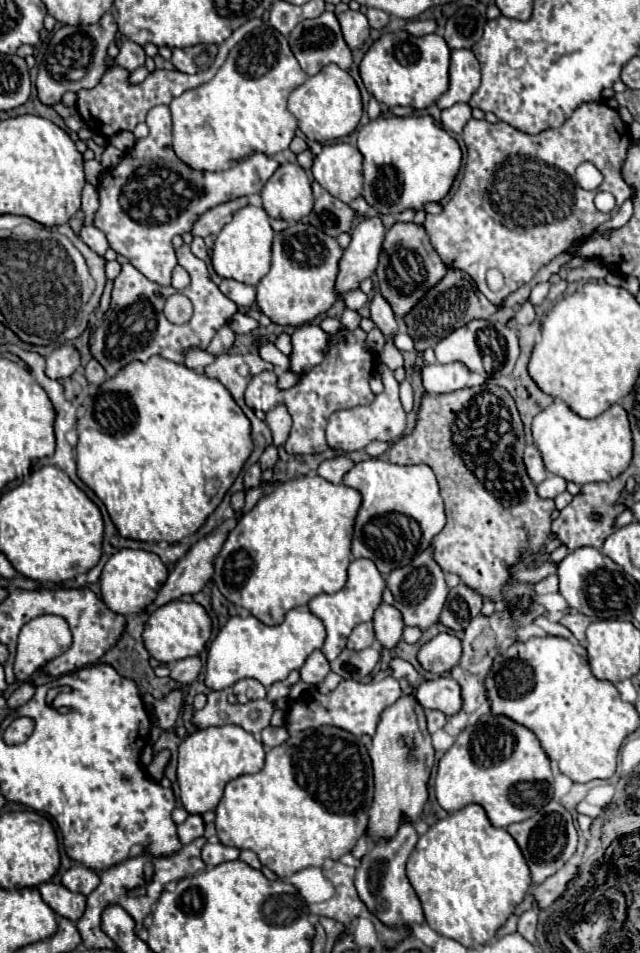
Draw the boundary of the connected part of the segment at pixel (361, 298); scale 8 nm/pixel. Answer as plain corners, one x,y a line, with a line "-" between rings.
355,289
355,291
347,291
347,295
343,295
343,299
345,299
345,305
347,307
351,307
351,309
361,309
365,303
367,303
367,295
365,293
361,293
359,289

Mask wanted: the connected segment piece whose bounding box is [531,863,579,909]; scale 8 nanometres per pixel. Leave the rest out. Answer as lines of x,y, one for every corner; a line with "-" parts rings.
567,863
567,865
563,865
555,875
551,875
545,883
535,885
535,887
531,889
531,893
535,895
537,907
539,907
539,909
545,909
545,907
549,907
553,901
557,901
557,899
565,893
567,883
577,877
577,871
579,871
577,865

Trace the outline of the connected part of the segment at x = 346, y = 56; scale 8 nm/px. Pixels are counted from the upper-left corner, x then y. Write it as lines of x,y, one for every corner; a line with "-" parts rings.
325,11
317,19
305,19
305,21
301,21
293,29
293,33
289,35
289,45
291,45
291,51
295,53
301,69
307,75
317,75
321,71
321,67
325,67
329,63
335,63
335,65
339,65
341,69
347,71
351,67
351,63
353,63
351,49
347,47
347,43
343,41
343,35
341,35
339,21
337,21
335,13
329,13
329,11

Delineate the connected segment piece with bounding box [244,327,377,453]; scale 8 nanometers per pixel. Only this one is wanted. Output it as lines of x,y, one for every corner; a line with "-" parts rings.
339,329
329,339
329,349
325,353
325,359
313,367
309,373
301,375
299,381
291,389
279,389
277,387
277,373
275,371
263,371
255,377
251,377
249,387
245,391
245,402
253,410
262,410
267,413
275,409
275,405
285,405
293,427
285,441
287,453
323,453
327,449
325,441
325,425
327,419
339,411
339,409
351,409
357,405
367,405
375,395
369,389
369,377
375,371
377,355
367,345
367,333
357,329

